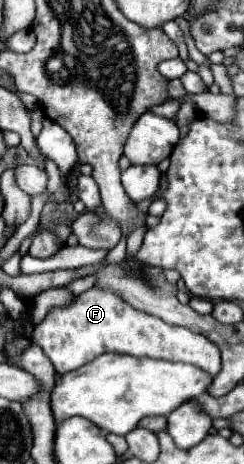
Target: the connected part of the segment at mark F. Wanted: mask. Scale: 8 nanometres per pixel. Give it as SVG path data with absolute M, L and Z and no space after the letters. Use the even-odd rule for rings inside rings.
M96 287L76 295L66 307L54 307L44 321L34 327L32 341L50 357L54 369L62 375L94 361L102 353L182 361L208 371L212 377L220 371L220 349L210 339L186 327L168 325L154 315L130 307L118 295Z

